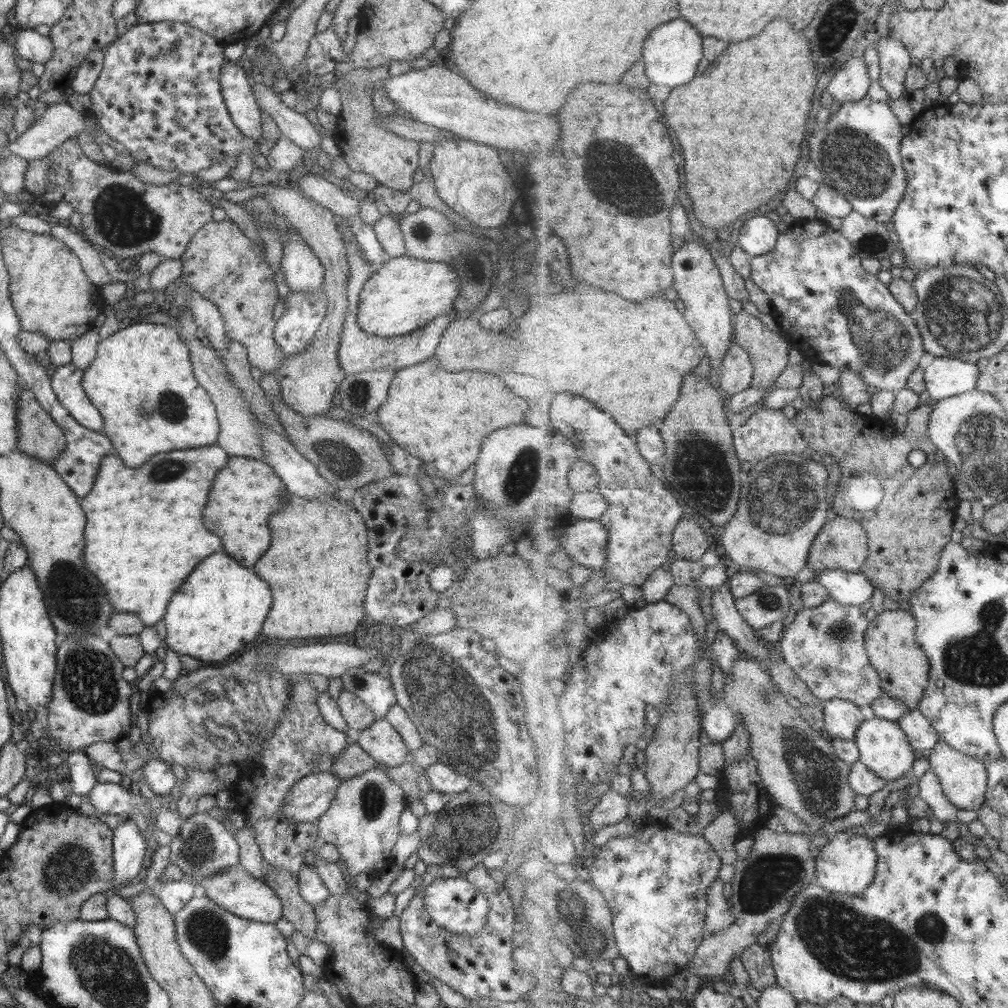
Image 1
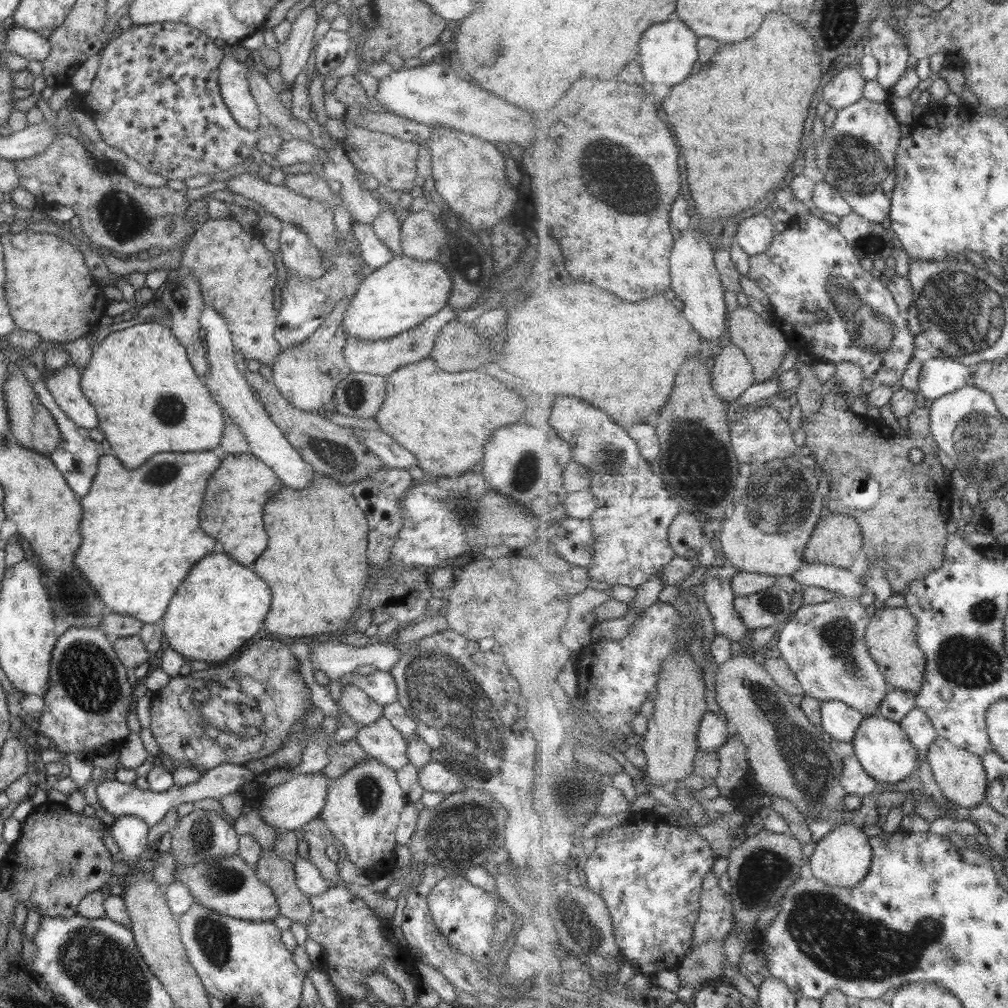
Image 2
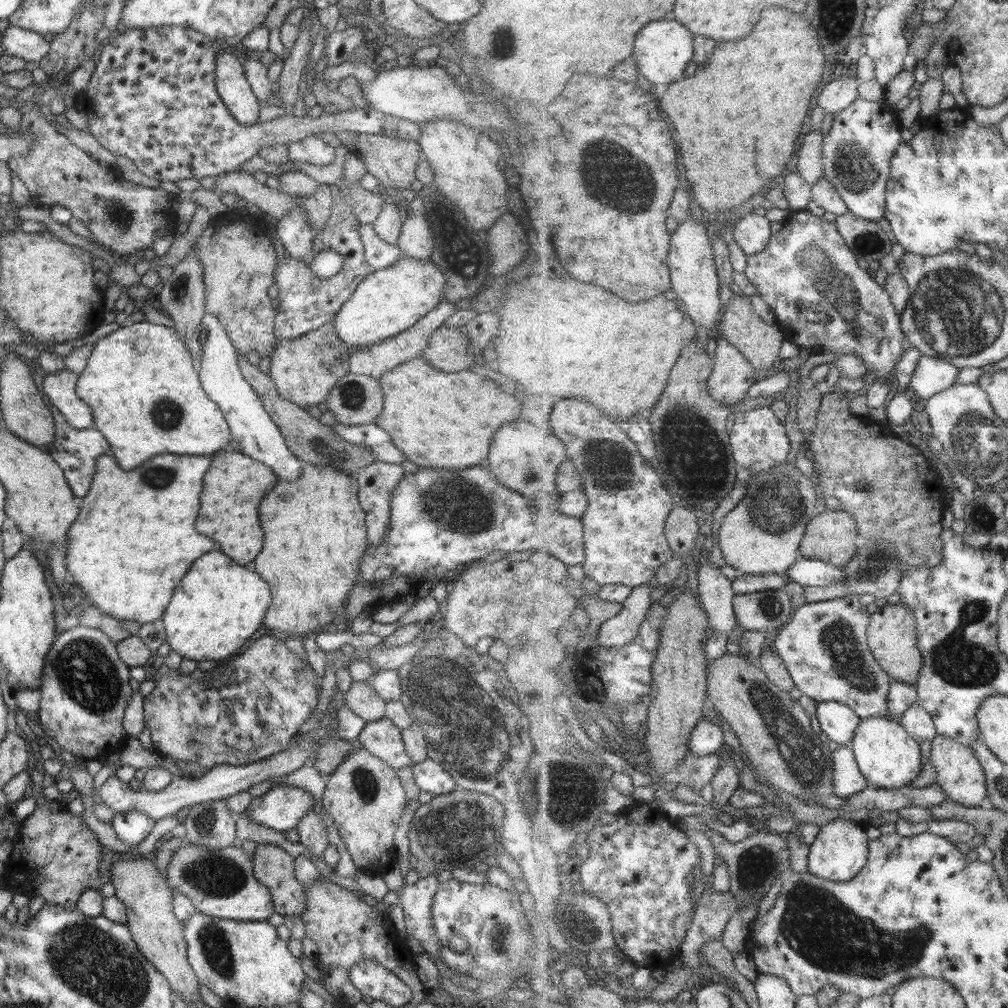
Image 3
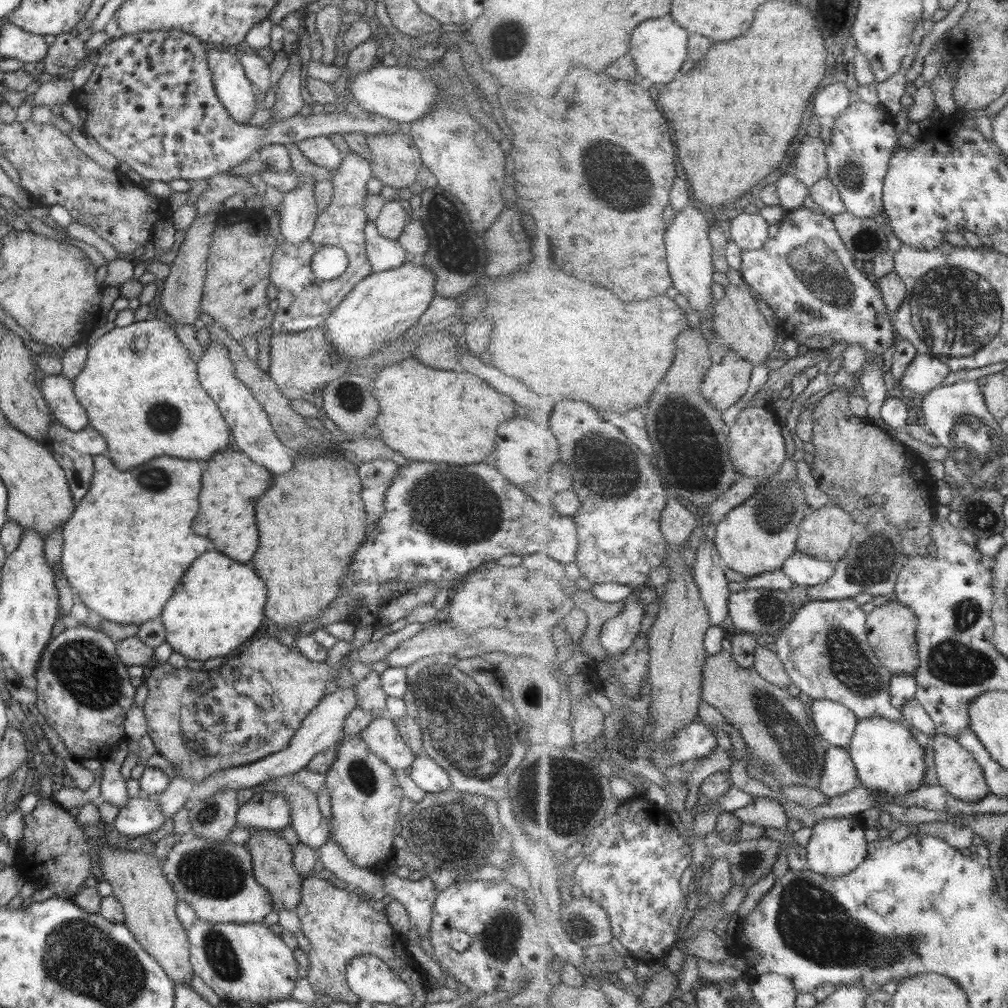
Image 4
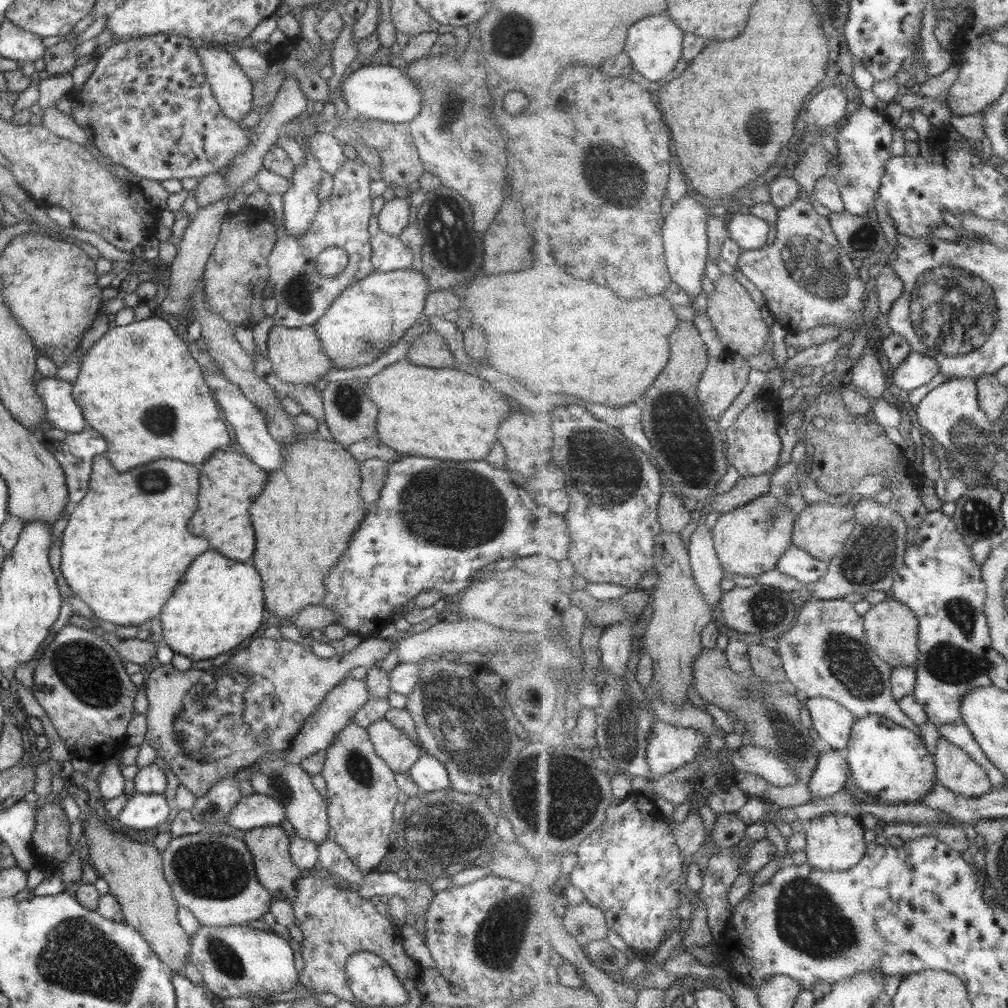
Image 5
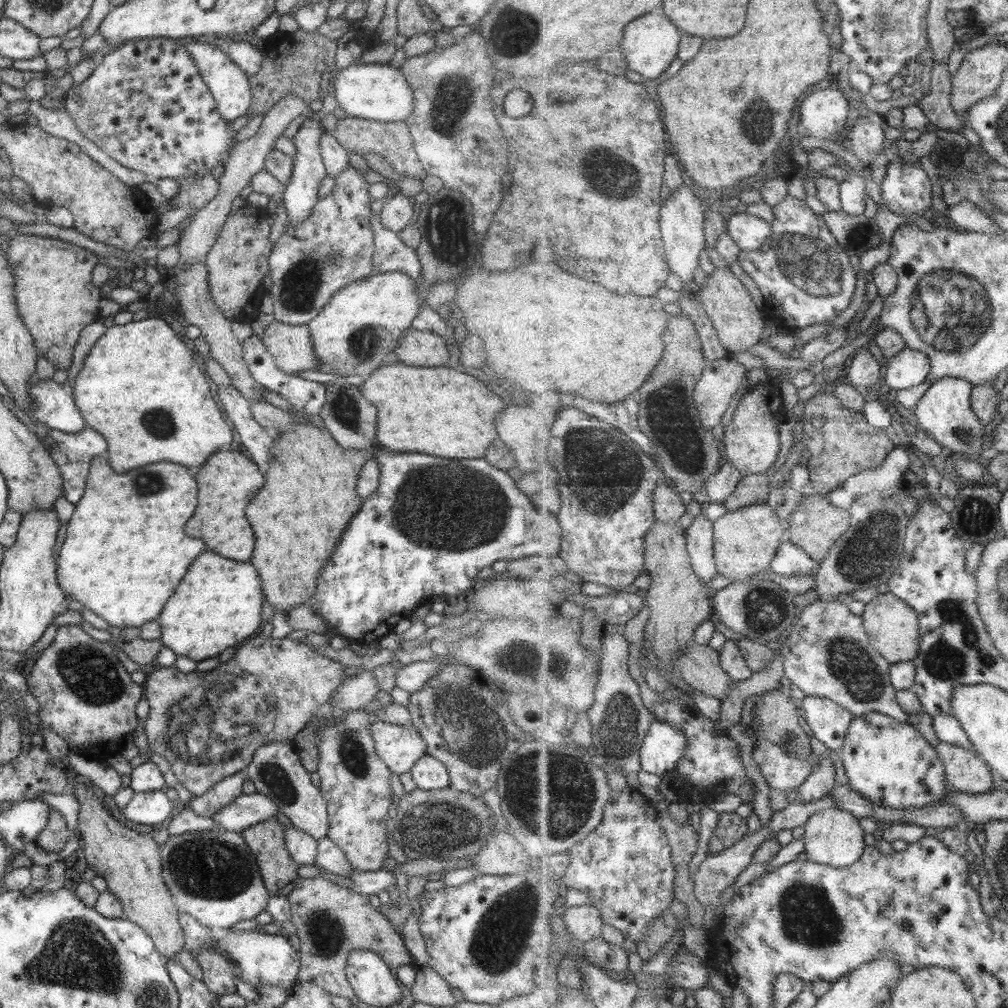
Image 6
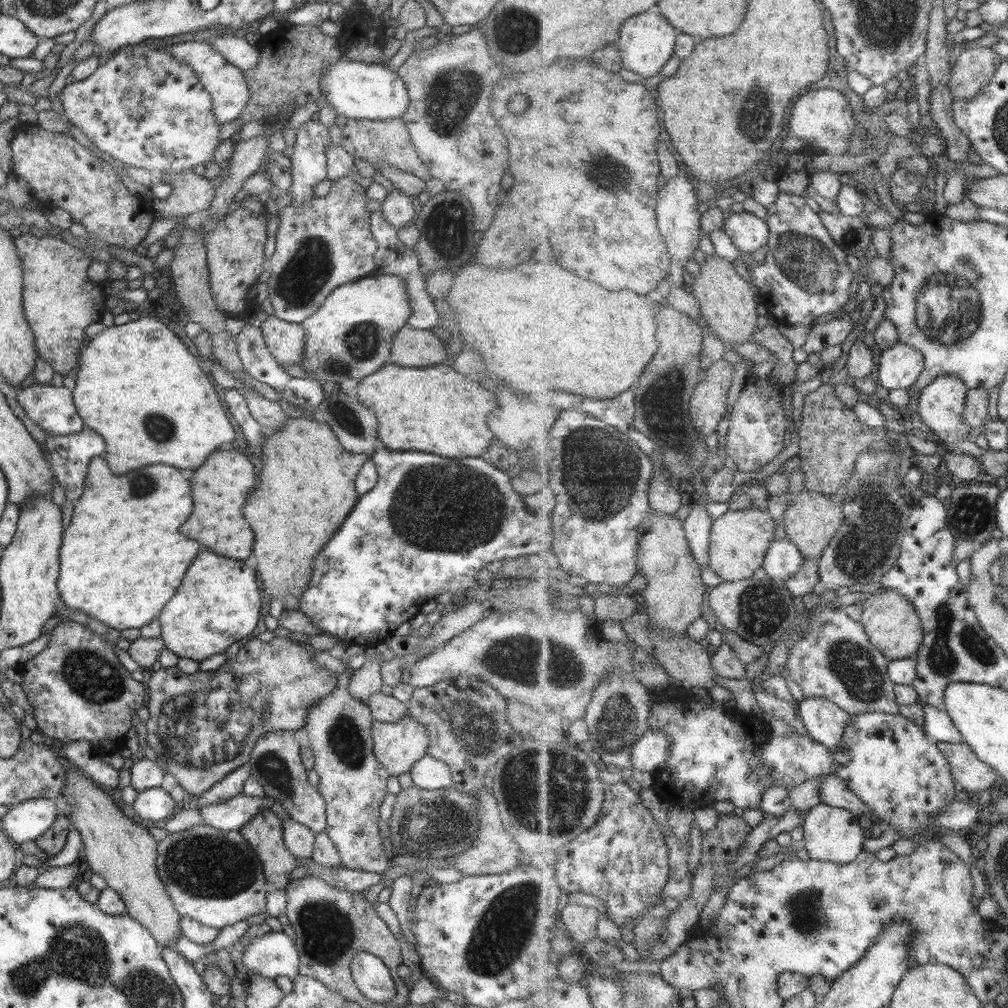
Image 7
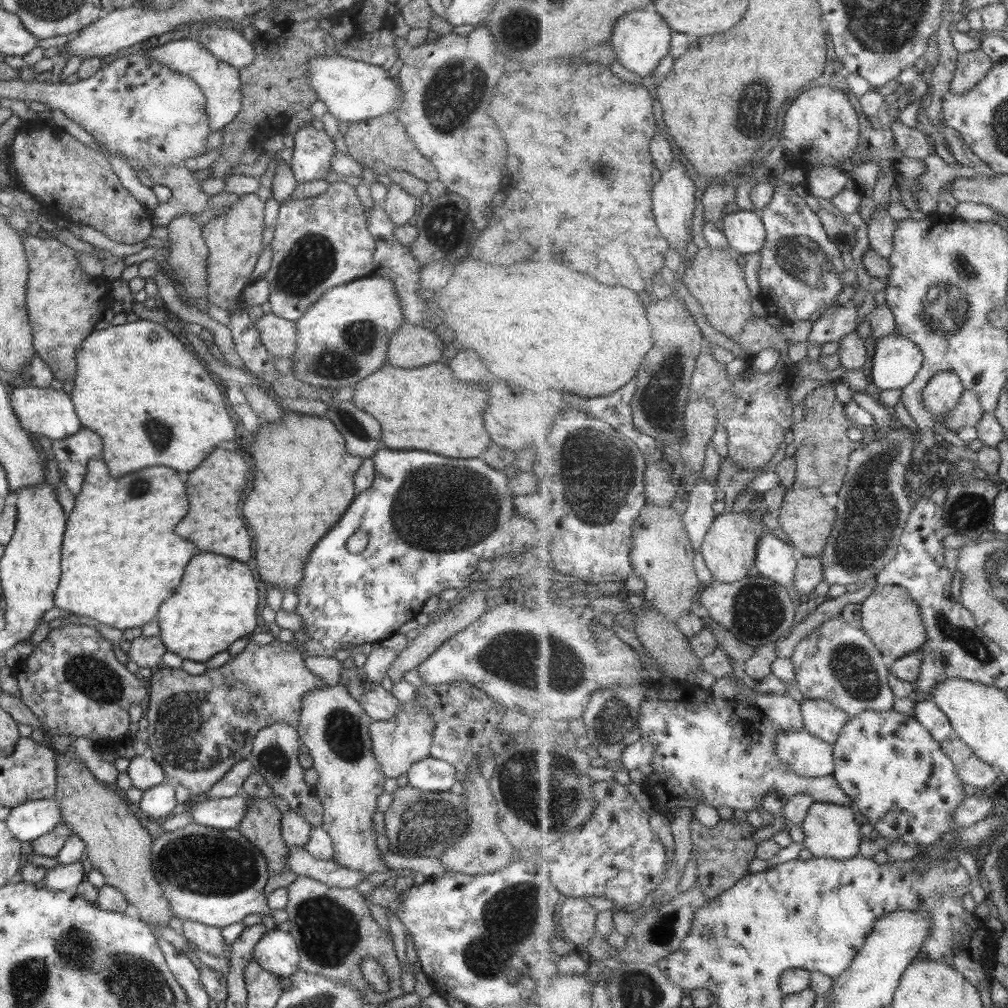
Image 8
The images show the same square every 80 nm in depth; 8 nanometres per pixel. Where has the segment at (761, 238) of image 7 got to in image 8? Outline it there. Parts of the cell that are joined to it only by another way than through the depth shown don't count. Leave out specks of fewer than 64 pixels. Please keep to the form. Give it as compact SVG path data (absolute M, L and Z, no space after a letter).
M741 209L728 213L720 227L736 254L755 254L765 246L768 233L758 212Z

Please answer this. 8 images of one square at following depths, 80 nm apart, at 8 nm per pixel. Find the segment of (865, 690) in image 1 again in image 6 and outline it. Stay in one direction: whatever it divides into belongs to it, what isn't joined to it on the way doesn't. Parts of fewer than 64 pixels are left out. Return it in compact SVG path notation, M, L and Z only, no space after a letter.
M815 597L807 605L797 624L779 642L778 651L784 656L784 669L791 680L805 696L822 696L830 698L851 711L855 717L880 712L892 716L901 722L909 720L908 712L896 699L896 688L890 676L891 664L872 645L868 632L864 627L863 617L852 612L846 602L831 601Z

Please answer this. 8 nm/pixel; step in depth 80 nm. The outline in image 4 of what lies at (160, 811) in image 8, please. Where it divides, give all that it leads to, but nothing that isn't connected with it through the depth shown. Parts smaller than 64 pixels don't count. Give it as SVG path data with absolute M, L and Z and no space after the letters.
M141 794L120 808L112 826L121 835L136 838L161 829L164 820L165 815L159 812L155 799Z

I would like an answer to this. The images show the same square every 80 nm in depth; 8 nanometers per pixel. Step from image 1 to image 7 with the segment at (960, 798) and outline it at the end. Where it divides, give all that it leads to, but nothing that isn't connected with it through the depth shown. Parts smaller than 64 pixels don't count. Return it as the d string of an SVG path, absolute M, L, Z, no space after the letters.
M937 742L941 752L945 753L950 765L955 782L969 792L975 793L991 788L995 782L995 770L984 760L977 756L969 744Z

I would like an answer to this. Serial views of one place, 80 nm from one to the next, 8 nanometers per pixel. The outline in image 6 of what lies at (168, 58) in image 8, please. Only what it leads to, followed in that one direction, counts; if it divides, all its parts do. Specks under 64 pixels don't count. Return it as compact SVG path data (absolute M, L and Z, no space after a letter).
M192 40L183 47L197 67L199 76L207 85L221 119L229 124L236 118L243 117L248 110L249 103L252 102L248 76L234 62L231 62L225 53L212 44Z

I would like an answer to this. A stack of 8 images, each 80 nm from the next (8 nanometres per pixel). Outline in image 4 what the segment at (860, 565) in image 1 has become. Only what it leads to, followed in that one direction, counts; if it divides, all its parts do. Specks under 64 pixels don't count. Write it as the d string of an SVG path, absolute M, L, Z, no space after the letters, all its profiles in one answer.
M839 504L823 505L800 524L798 550L833 564L850 551L857 527L855 516Z

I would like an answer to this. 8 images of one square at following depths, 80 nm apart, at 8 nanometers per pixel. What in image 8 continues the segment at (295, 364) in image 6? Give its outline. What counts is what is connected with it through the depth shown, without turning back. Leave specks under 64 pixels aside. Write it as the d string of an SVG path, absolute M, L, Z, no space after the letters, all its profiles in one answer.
M265 314L254 323L262 347L271 357L291 358L295 352L295 326L275 314Z

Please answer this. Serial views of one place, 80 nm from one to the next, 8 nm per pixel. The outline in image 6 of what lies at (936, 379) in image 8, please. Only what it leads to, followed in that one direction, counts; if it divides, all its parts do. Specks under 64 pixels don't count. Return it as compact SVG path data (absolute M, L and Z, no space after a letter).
M945 377L933 382L915 406L922 428L931 434L932 438L950 456L961 456L971 461L979 461L987 466L989 456L985 456L985 444L994 445L993 426L983 424L972 409L974 385L964 379Z

